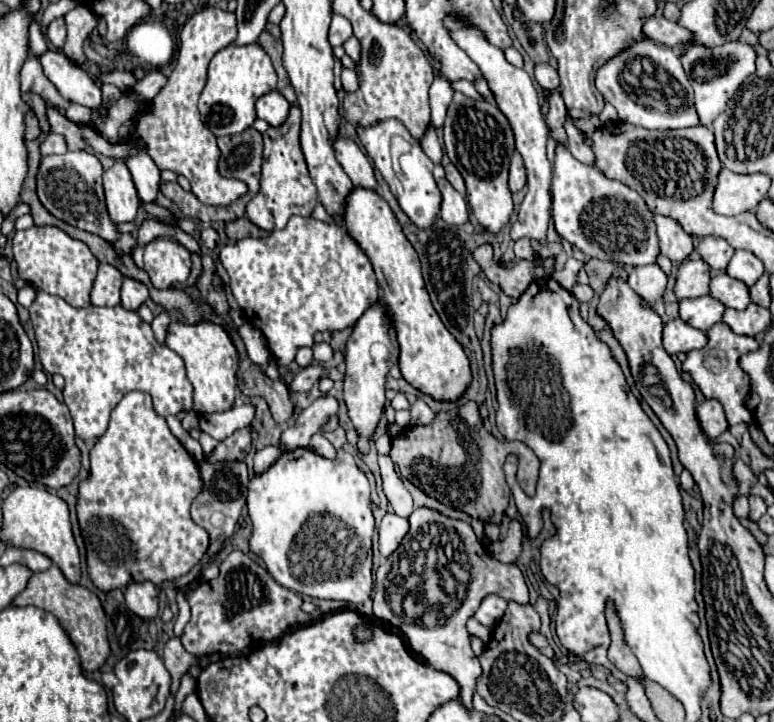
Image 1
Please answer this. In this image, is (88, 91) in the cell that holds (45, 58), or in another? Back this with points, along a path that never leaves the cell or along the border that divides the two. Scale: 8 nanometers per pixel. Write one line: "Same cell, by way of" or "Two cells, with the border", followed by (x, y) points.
Same cell, by way of (65, 79)

